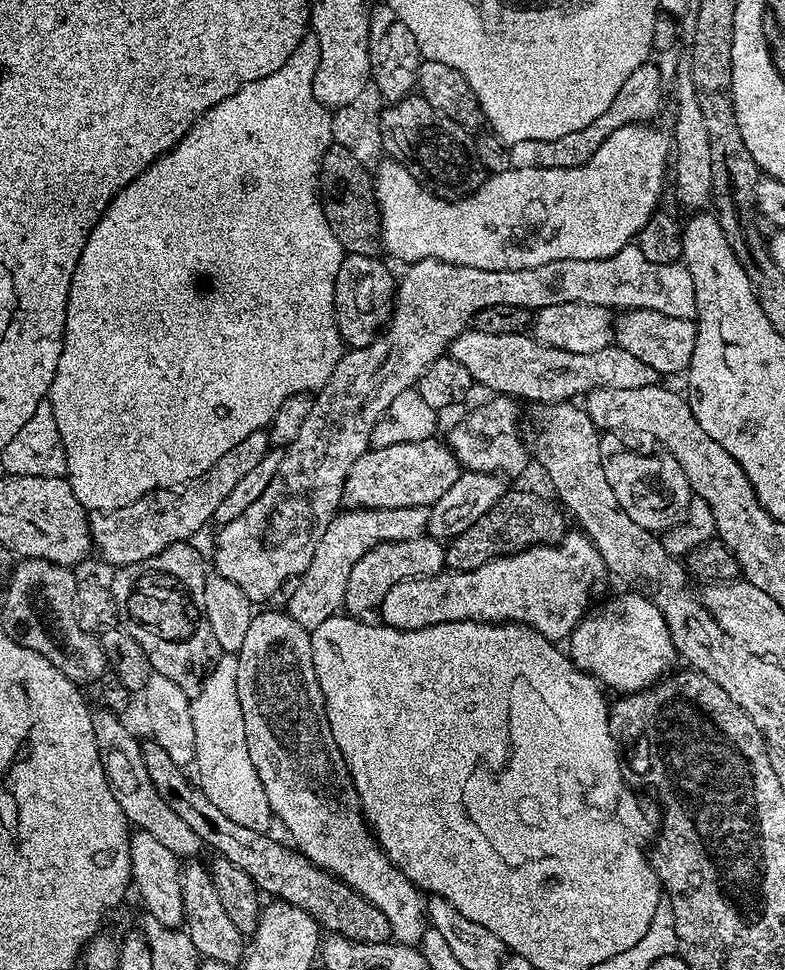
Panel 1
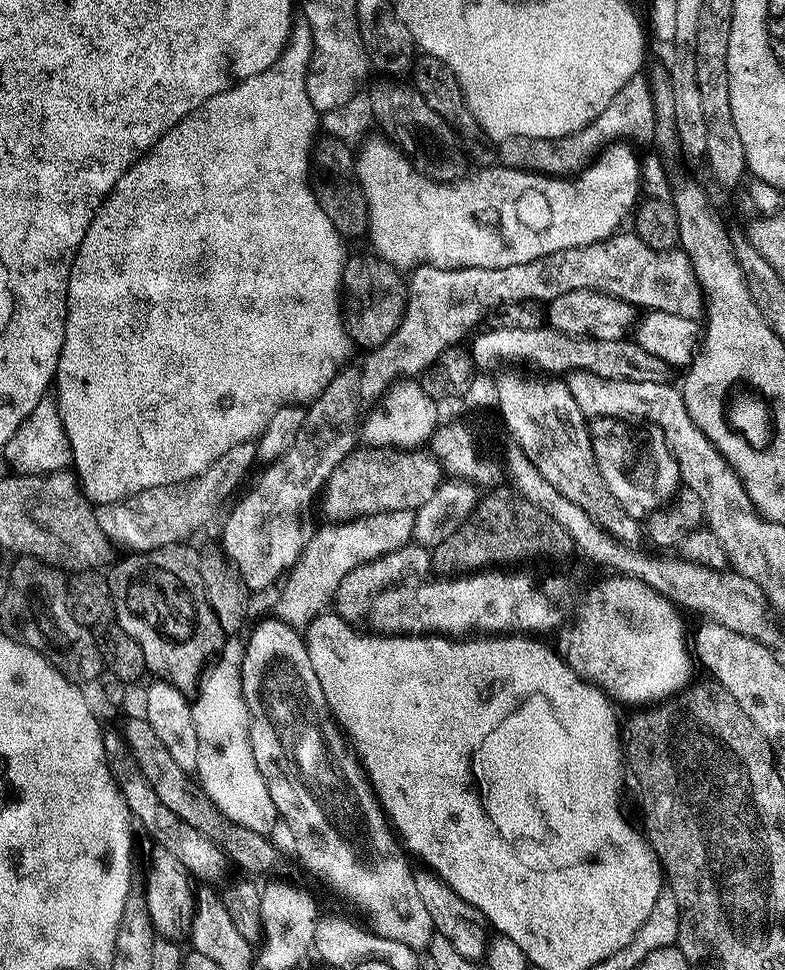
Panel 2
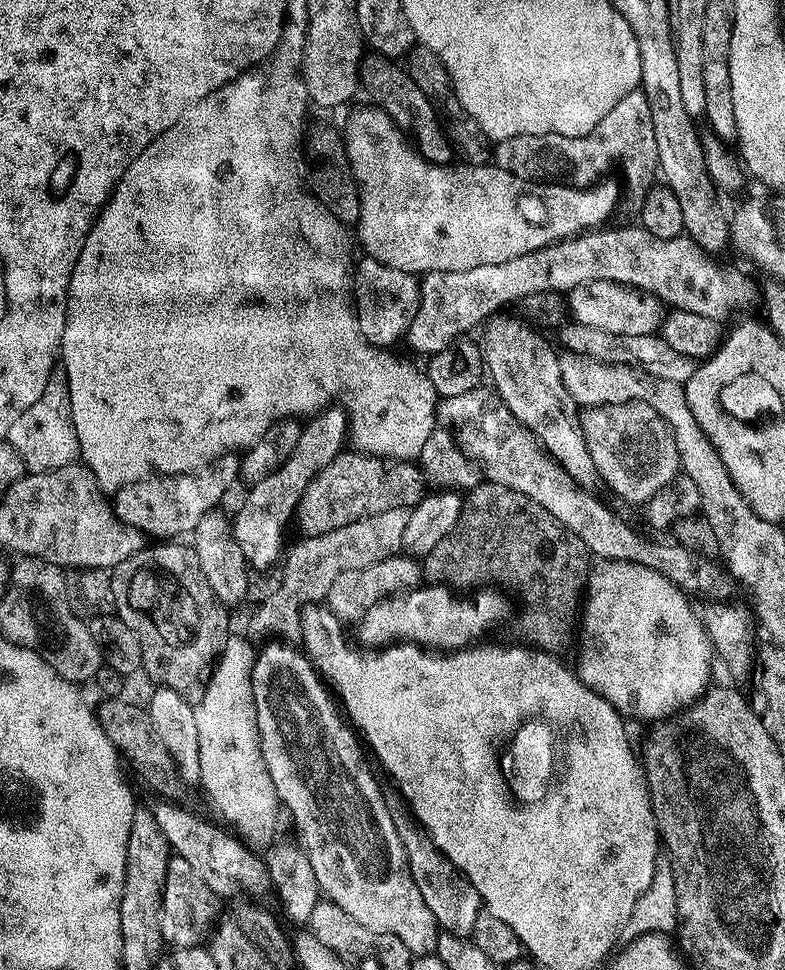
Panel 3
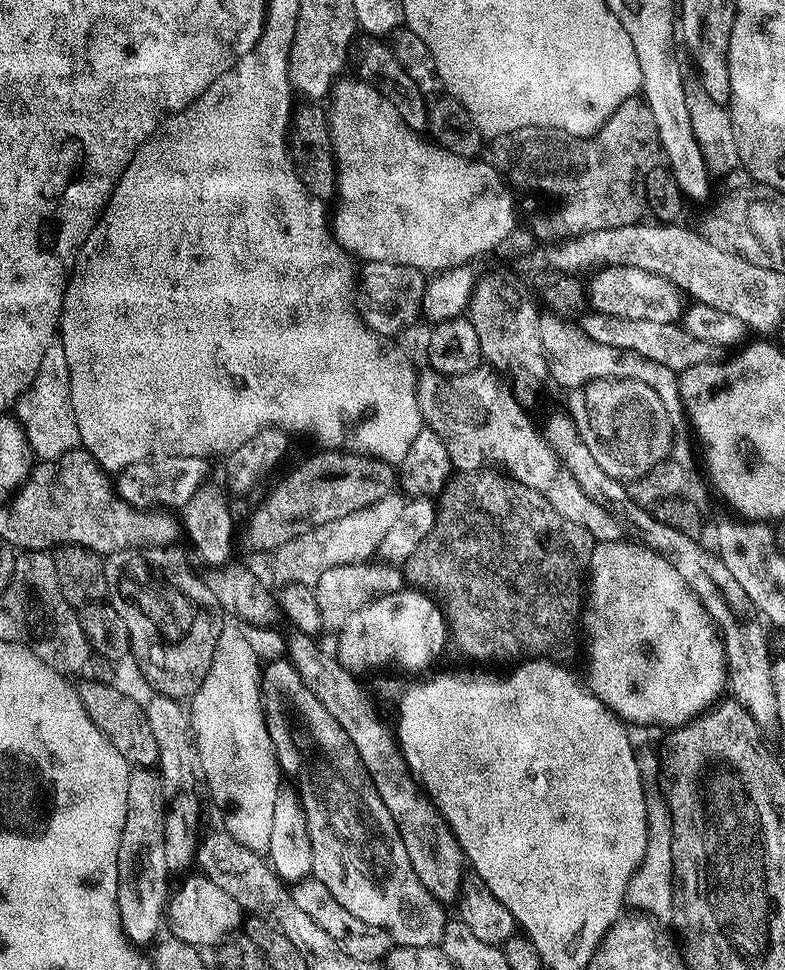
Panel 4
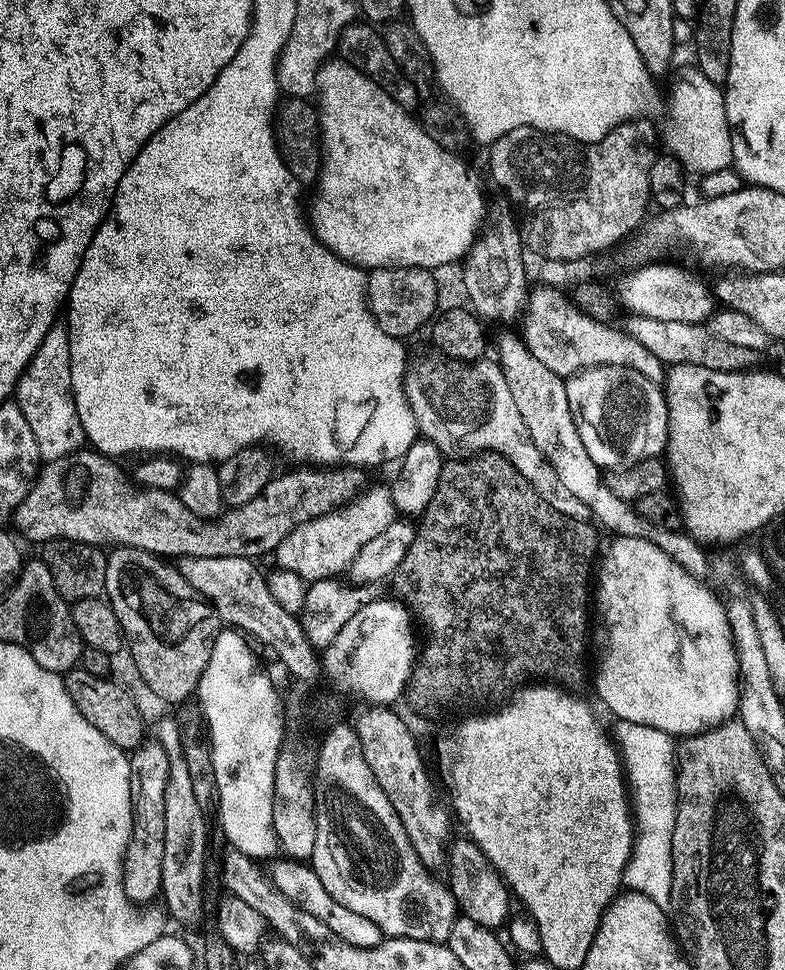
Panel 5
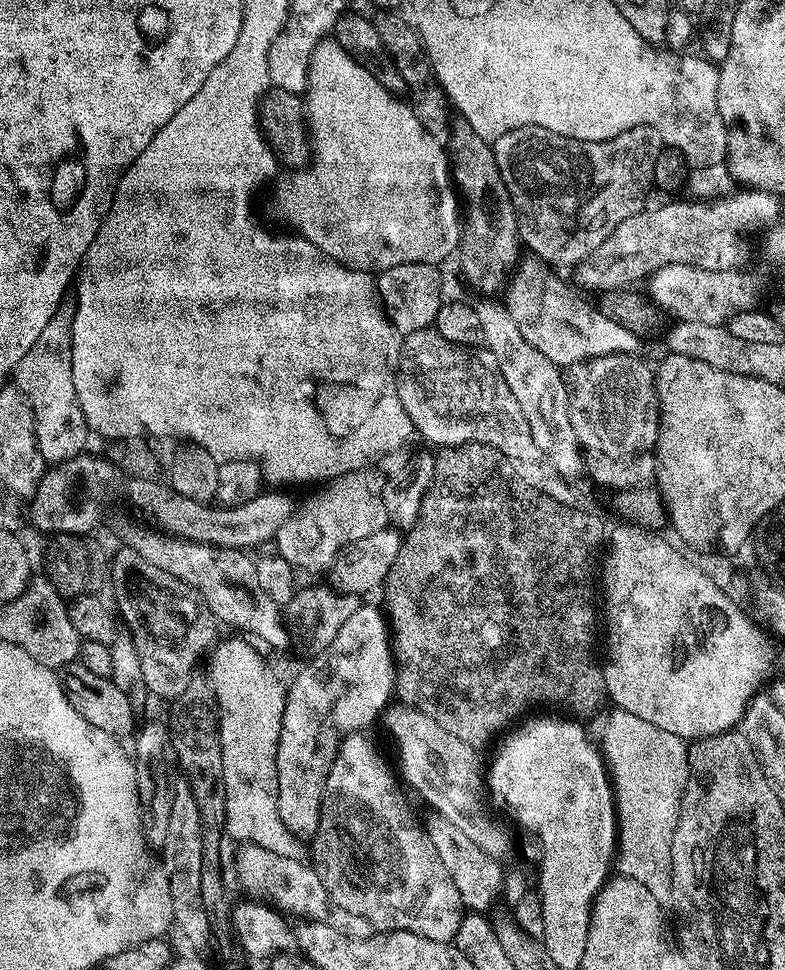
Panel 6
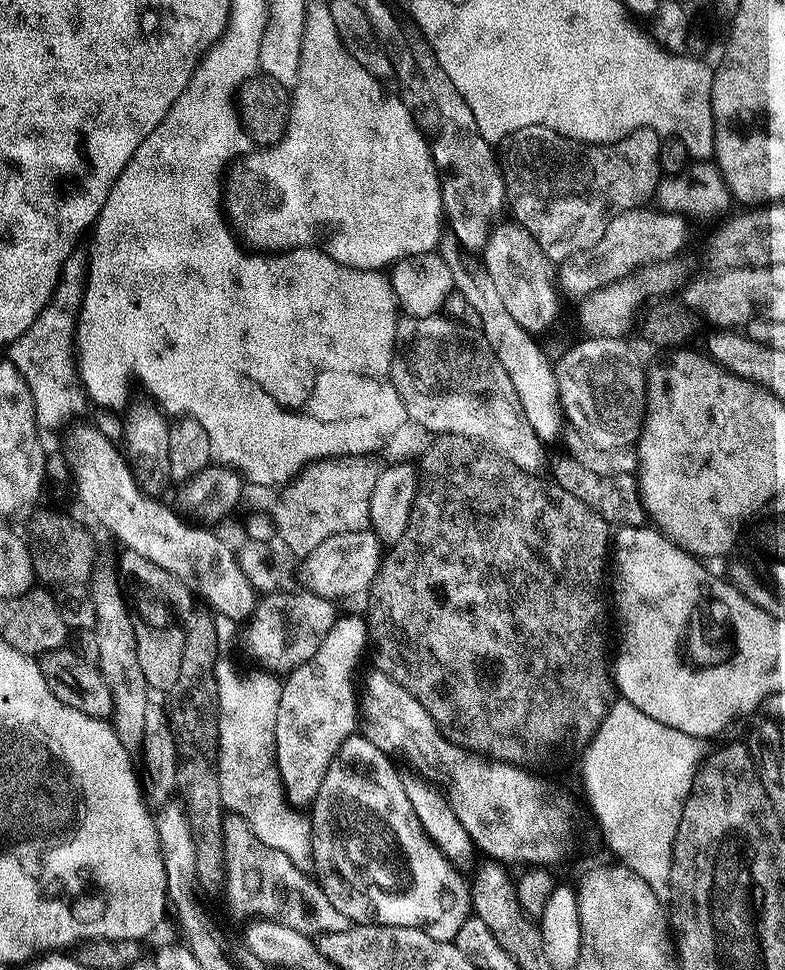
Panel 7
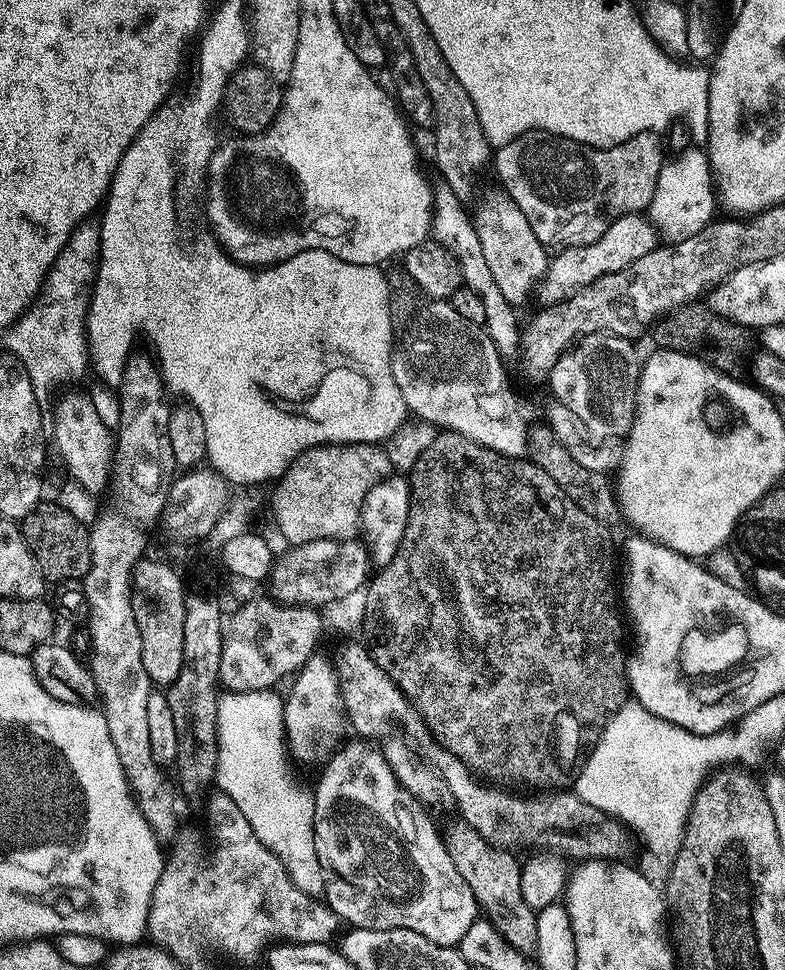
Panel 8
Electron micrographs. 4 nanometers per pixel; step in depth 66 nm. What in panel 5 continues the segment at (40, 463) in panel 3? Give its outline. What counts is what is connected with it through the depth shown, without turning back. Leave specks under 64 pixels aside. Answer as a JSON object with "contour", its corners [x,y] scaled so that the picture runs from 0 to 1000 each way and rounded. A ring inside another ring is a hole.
{"contour":[[[80,333],[68,334],[59,348],[54,348],[19,398],[18,412],[33,427],[33,435],[38,435],[38,444],[43,446],[43,456],[48,456],[52,475],[73,474],[108,461],[107,440],[92,409],[89,348]]]}

